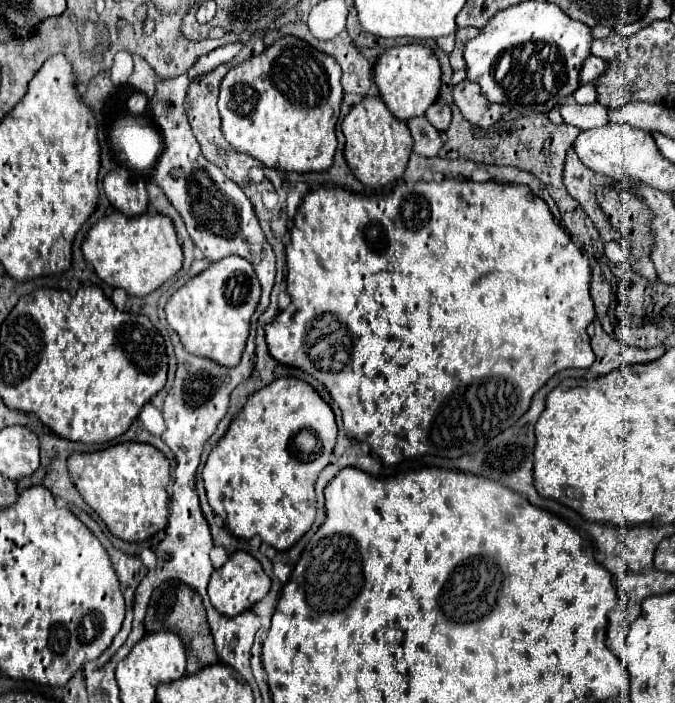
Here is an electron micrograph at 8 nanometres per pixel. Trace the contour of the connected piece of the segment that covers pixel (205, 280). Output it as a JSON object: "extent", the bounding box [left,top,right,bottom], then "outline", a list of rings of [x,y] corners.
{"extent":[166,257,260,367],"outline":[[[224,257],[196,277],[192,277],[184,287],[180,287],[166,303],[166,321],[178,333],[184,349],[196,357],[206,357],[224,367],[234,367],[240,361],[250,317],[256,311],[260,299],[260,283],[252,265],[242,257]]]}

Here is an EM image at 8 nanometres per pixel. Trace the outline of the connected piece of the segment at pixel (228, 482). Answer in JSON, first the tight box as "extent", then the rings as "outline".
{"extent":[202,377,336,551],"outline":[[[282,377],[262,387],[248,397],[248,403],[232,421],[228,433],[212,449],[202,477],[208,503],[218,513],[236,537],[250,539],[258,535],[264,543],[278,551],[292,547],[314,523],[316,495],[314,481],[318,473],[330,463],[336,443],[336,421],[332,407],[318,395],[318,391],[296,377]]]}

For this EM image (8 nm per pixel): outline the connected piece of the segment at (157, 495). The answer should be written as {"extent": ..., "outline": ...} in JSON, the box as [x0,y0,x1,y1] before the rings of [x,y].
{"extent":[68,443,170,541],"outline":[[[120,443],[94,453],[68,457],[70,477],[82,499],[100,515],[110,533],[124,541],[144,541],[168,523],[170,463],[162,451],[144,443]]]}

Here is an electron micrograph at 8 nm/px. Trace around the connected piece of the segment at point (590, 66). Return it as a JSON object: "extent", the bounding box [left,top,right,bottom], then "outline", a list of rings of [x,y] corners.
{"extent":[580,57,606,83],"outline":[[[600,57],[588,59],[588,63],[584,63],[584,71],[580,73],[582,83],[596,83],[602,75],[606,73],[606,61],[602,61]]]}

